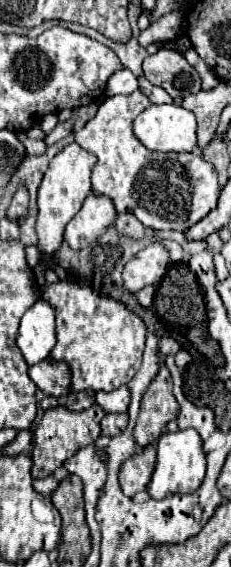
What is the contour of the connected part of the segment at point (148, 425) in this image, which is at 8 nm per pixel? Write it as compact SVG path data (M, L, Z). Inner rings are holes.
M162 364L158 376L142 398L140 416L134 428L134 440L140 448L150 446L160 438L162 430L170 420L176 420L180 406L172 394L172 378L168 368Z

